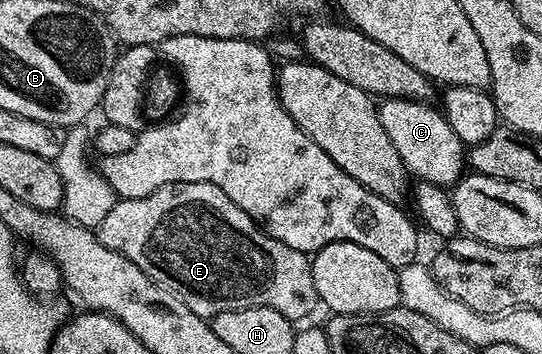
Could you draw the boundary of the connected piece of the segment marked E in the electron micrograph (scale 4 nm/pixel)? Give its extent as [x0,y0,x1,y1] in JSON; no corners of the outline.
[98,182,318,322]

